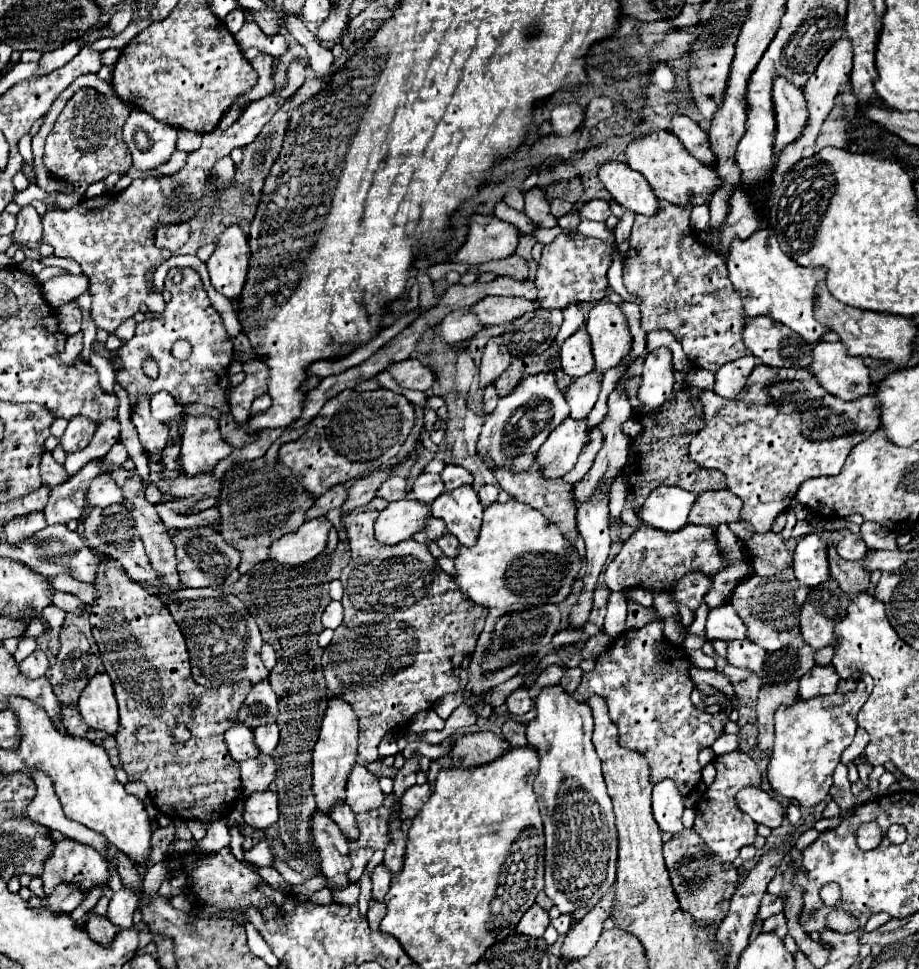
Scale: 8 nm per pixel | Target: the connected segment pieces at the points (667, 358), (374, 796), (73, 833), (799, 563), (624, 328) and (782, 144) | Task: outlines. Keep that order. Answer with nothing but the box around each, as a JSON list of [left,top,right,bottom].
[[638,348,674,412],[346,764,384,812],[26,772,104,852],[794,534,830,588],[586,302,632,372],[774,78,808,156]]

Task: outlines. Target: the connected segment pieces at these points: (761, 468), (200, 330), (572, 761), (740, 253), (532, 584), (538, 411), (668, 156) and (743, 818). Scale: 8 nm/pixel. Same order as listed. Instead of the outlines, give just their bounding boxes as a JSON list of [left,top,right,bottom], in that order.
[[688,364,880,532],[116,268,232,412],[526,686,618,914],[726,228,828,346],[454,498,582,610],[476,372,570,474],[626,130,722,206],[694,752,762,862]]

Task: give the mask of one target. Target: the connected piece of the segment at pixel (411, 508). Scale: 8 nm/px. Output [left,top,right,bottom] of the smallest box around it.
[376,500,430,544]

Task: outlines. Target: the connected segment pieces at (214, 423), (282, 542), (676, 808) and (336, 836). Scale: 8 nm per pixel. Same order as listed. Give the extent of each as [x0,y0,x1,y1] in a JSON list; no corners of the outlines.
[[180,414,232,476],[270,516,332,566],[652,780,684,834],[312,812,352,888]]

